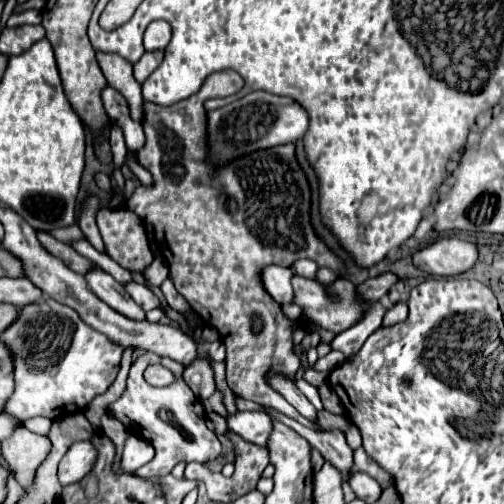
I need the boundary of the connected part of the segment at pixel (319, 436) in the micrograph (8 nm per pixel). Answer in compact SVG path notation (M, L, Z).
M264 406L264 410L266 410L274 420L286 424L286 426L292 428L296 434L300 434L304 440L308 440L308 444L310 444L312 448L316 448L316 450L324 456L324 460L328 460L330 464L334 464L334 466L342 472L342 476L344 476L344 480L346 480L346 476L350 474L354 462L352 462L352 450L348 448L346 438L344 438L342 432L338 432L338 430L334 430L334 432L318 432L318 430L306 428L306 426L298 424L296 420L284 416L284 414L278 412L276 408Z

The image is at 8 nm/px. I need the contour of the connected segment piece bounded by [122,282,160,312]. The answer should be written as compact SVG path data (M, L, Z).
M126 282L126 284L122 284L122 286L124 286L126 294L128 294L136 304L142 306L144 312L148 312L148 310L160 306L160 300L156 298L156 294L154 294L150 288L146 288L144 284L138 284L138 282Z

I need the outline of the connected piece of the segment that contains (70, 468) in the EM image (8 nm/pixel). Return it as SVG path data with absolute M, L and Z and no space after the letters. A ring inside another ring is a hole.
M74 442L58 464L58 480L62 486L78 482L94 464L94 446L90 442Z

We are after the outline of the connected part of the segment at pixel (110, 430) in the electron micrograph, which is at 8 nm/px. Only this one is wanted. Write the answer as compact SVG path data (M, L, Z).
M104 414L104 416L102 416L102 432L106 432L106 436L110 436L110 440L116 444L116 448L118 448L118 456L120 456L124 438L128 436L126 428L124 428L120 422L116 422L114 418L110 418L108 414Z

